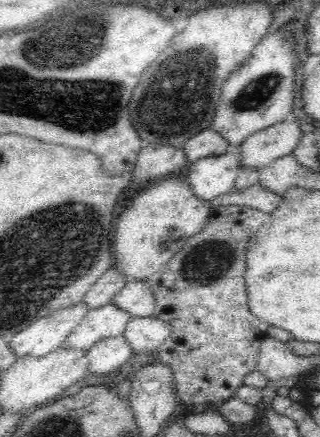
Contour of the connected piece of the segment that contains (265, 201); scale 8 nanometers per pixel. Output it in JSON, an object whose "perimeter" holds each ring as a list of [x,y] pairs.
{"perimeter":[[[253,184],[250,188],[239,191],[239,193],[230,192],[223,194],[210,202],[213,205],[246,205],[261,212],[270,214],[280,204],[282,197],[273,191],[261,186],[261,184]]]}

